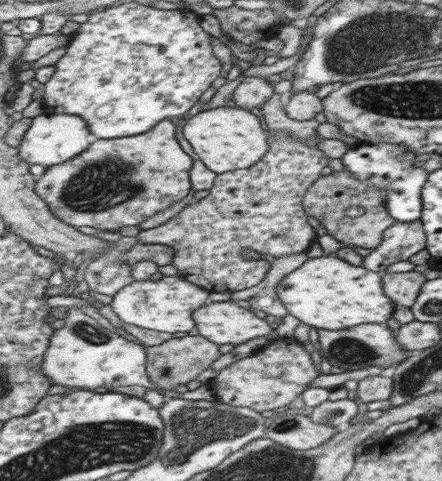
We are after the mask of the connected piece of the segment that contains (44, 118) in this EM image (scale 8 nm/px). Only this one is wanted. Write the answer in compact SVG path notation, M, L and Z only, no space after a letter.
M54 112L51 115L41 113L34 117L33 124L19 147L20 156L29 164L40 164L47 168L81 155L95 140L97 140L97 136L89 130L87 120L83 120L81 116L73 116L67 112Z

